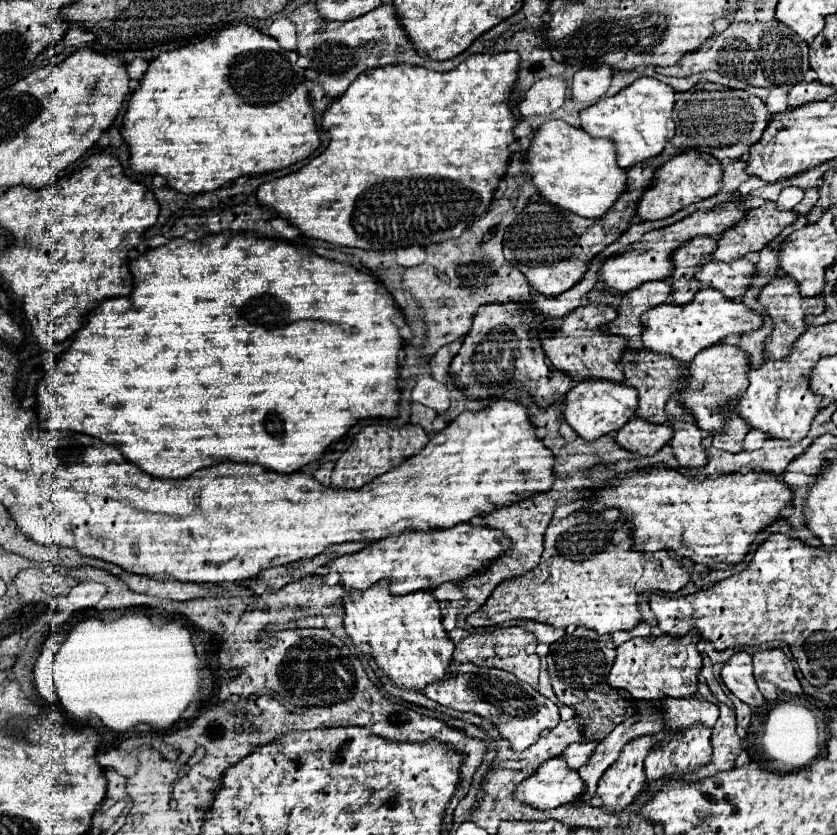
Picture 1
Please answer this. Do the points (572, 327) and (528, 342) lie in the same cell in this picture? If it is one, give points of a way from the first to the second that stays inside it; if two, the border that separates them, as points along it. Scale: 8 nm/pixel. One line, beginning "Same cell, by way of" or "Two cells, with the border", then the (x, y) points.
Two cells, with the border (539, 330), (539, 338), (542, 349), (547, 355), (547, 360), (550, 360), (557, 370), (568, 375), (574, 383)

